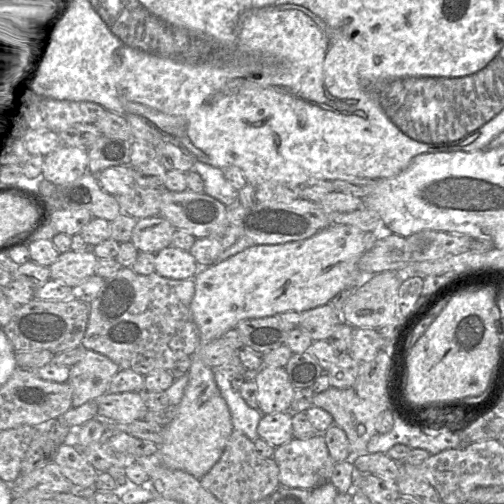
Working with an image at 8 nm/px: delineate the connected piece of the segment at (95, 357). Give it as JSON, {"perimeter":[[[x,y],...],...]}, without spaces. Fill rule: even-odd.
{"perimeter":[[[87,350],[83,358],[70,367],[68,384],[72,388],[72,407],[96,401],[107,392],[109,382],[120,367],[109,357]]]}

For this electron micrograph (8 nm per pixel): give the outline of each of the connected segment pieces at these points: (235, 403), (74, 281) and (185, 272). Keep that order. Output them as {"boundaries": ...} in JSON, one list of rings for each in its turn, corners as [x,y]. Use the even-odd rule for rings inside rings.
{"boundaries":[[[[213,369],[213,375],[219,392],[228,406],[233,429],[242,432],[251,440],[259,438],[257,426],[263,414],[258,408],[248,406],[242,396],[232,389],[230,380],[219,370]]],[[[91,250],[68,251],[60,254],[49,267],[50,279],[74,288],[96,274],[98,257]]],[[[168,246],[155,257],[155,272],[174,280],[193,279],[200,267],[189,251]]]]}

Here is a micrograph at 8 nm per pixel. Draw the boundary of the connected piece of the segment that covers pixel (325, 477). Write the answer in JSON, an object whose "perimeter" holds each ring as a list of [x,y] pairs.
{"perimeter":[[[316,434],[305,439],[292,438],[287,443],[275,447],[272,458],[279,469],[281,486],[308,490],[329,482],[335,464],[322,434]]]}

